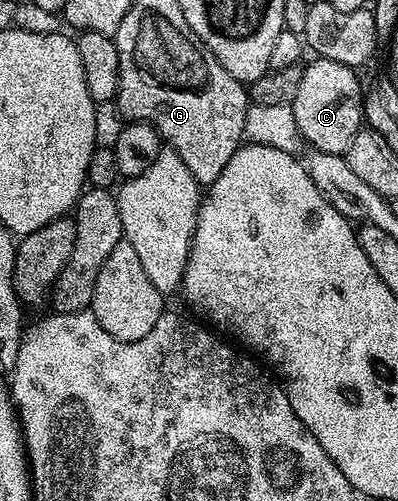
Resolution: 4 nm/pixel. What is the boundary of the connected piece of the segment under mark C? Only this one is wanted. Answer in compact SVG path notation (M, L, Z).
M320 57L313 61L305 67L303 80L292 103L298 133L305 141L307 138L311 142L314 150L345 155L348 144L352 144L352 136L356 136L356 132L364 126L364 86L358 83L354 75L357 73L349 66Z

